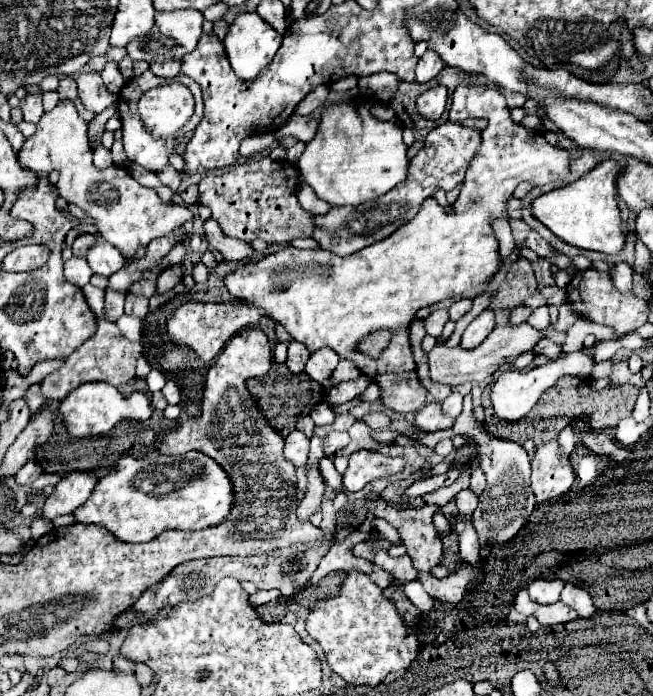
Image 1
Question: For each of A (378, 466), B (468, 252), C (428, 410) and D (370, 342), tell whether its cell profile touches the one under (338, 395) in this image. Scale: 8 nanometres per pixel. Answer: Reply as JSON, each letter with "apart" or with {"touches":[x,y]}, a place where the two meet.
{"A":"apart","B":{"touches":[366,376]},"C":"apart","D":"apart"}

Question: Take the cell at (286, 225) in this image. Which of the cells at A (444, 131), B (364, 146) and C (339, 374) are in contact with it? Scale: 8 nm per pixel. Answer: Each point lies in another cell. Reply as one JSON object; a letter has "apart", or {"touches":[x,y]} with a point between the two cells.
{"A":{"touches":[313,226]},"B":{"touches":[298,171]},"C":"apart"}

